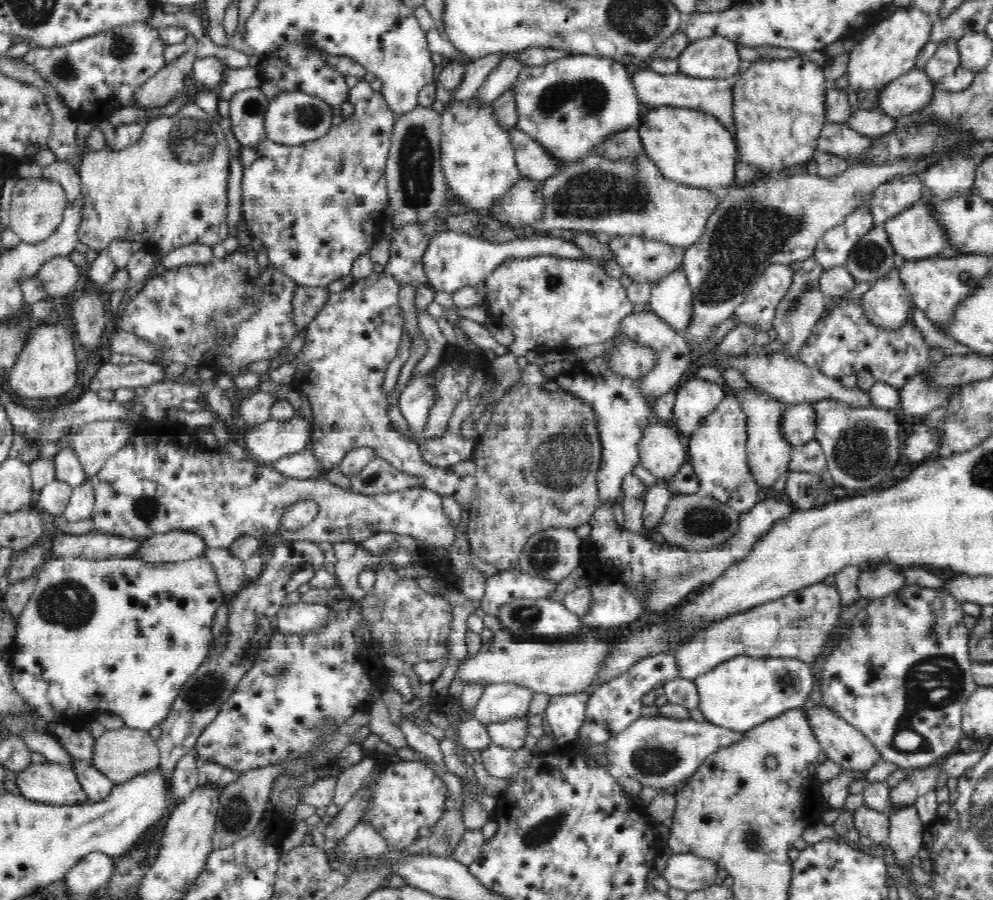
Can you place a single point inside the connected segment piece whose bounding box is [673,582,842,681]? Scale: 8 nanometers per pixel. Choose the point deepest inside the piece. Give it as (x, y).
(798, 624)

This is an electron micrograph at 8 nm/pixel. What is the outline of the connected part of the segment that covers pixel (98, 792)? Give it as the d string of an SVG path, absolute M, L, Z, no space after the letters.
M76 759L72 762L72 770L74 771L81 788L90 801L102 801L106 799L114 783L107 778L104 773L100 772L90 761Z

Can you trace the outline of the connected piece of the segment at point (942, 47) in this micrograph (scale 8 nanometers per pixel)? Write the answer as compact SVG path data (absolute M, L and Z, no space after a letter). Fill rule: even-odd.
M953 38L940 39L937 49L933 52L930 60L927 60L926 73L928 79L939 87L939 82L956 68L960 67L957 40Z

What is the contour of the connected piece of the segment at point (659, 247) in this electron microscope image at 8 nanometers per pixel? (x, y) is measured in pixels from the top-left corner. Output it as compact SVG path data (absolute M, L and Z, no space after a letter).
M636 235L611 236L608 246L611 249L611 258L622 268L622 273L626 273L632 281L646 282L650 286L656 286L664 280L664 276L674 274L674 272L684 268L684 247L668 245Z

